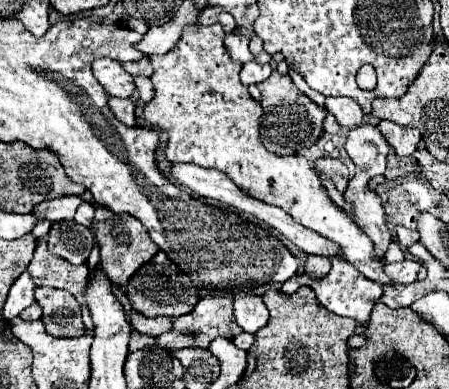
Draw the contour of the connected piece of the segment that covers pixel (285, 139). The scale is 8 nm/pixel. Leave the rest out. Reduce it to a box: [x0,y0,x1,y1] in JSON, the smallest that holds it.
[259,71,327,155]

